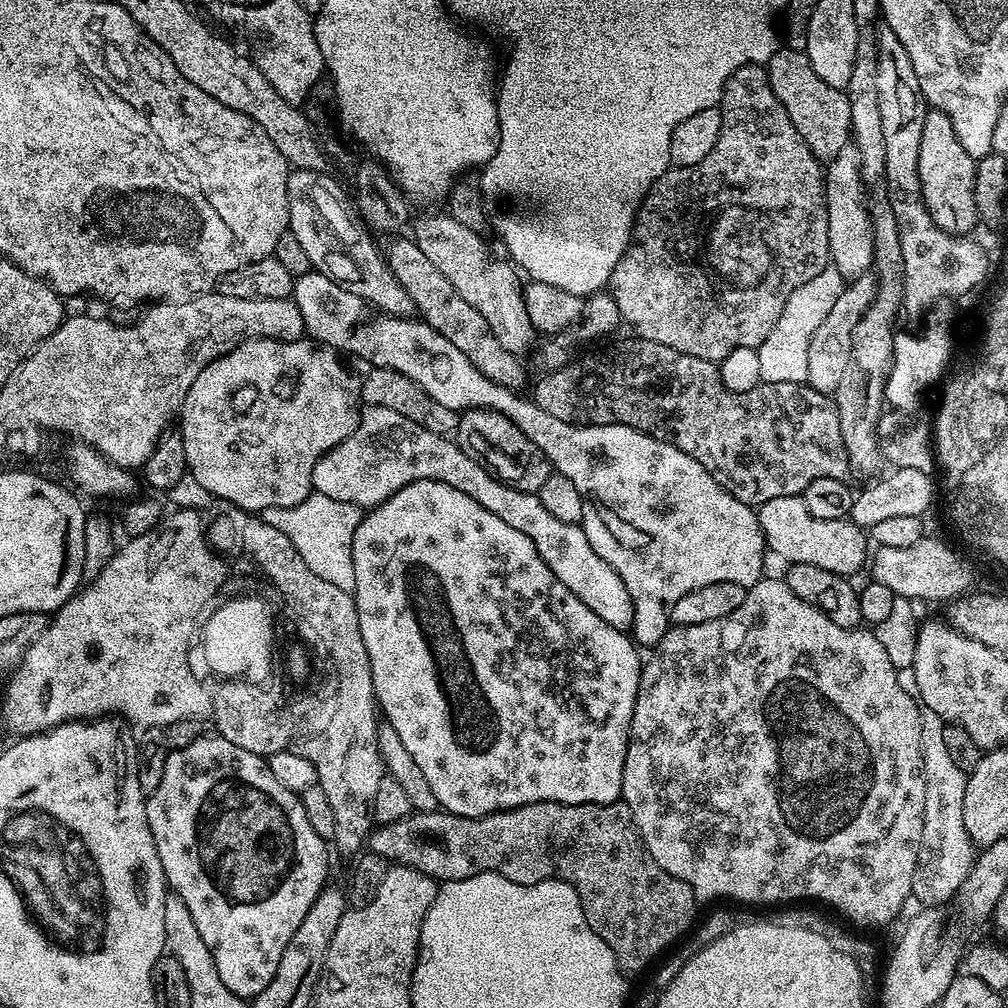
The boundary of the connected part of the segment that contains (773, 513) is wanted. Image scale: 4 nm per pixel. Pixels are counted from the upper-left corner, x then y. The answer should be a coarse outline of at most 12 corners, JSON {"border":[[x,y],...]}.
{"border":[[803,495],[756,517],[769,553],[852,578],[870,556],[865,529],[814,518]]}

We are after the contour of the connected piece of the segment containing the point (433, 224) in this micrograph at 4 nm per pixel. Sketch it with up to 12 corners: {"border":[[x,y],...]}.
{"border":[[447,211],[412,224],[418,250],[510,354],[538,333],[522,280]]}

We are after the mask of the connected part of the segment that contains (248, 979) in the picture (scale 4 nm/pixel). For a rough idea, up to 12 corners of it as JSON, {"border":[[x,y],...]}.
{"border":[[199,736],[146,803],[226,990],[270,986],[326,842],[267,759]]}

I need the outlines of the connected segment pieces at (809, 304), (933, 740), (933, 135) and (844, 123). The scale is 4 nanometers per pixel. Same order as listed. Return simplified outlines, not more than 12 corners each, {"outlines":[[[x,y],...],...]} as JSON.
{"outlines":[[[835,266],[798,286],[756,349],[763,383],[807,381],[811,339],[845,287]],[[920,704],[932,873],[915,899],[944,906],[970,874],[962,822],[968,778],[942,738],[945,720]],[[924,116],[918,172],[935,224],[969,235],[979,223],[975,159],[953,123]],[[782,46],[768,85],[817,160],[851,141],[843,89]]]}

